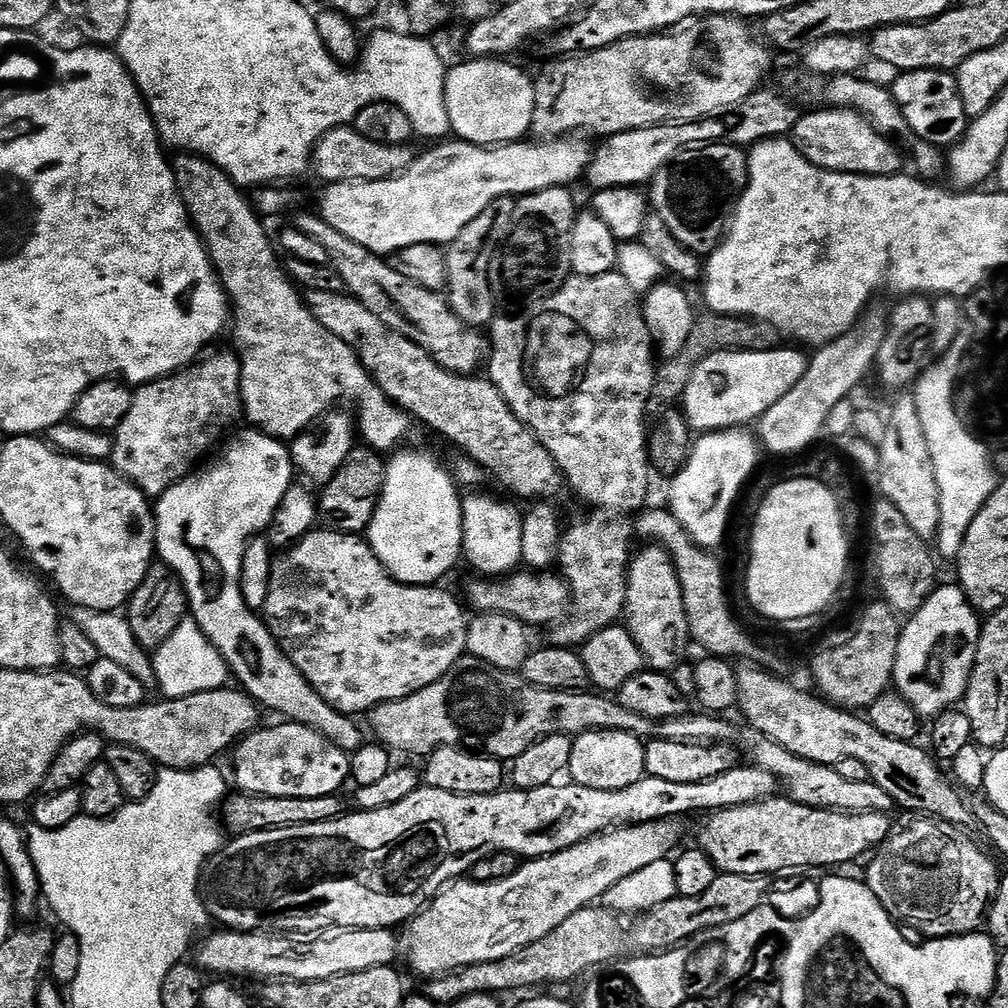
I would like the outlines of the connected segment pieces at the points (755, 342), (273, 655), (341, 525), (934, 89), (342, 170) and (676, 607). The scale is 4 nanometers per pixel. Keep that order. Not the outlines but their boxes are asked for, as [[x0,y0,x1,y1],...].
[[652,311,774,406],[154,430,366,754],[319,446,386,533],[890,70,970,150],[312,126,414,185],[622,542,693,674]]

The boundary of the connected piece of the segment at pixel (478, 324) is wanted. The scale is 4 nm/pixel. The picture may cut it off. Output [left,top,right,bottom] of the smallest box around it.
[444,196,517,330]

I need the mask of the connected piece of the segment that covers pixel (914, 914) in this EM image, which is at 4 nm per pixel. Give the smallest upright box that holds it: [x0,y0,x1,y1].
[866,818,1002,938]

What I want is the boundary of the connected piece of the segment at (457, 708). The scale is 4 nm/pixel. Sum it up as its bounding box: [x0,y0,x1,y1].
[370,654,736,762]

